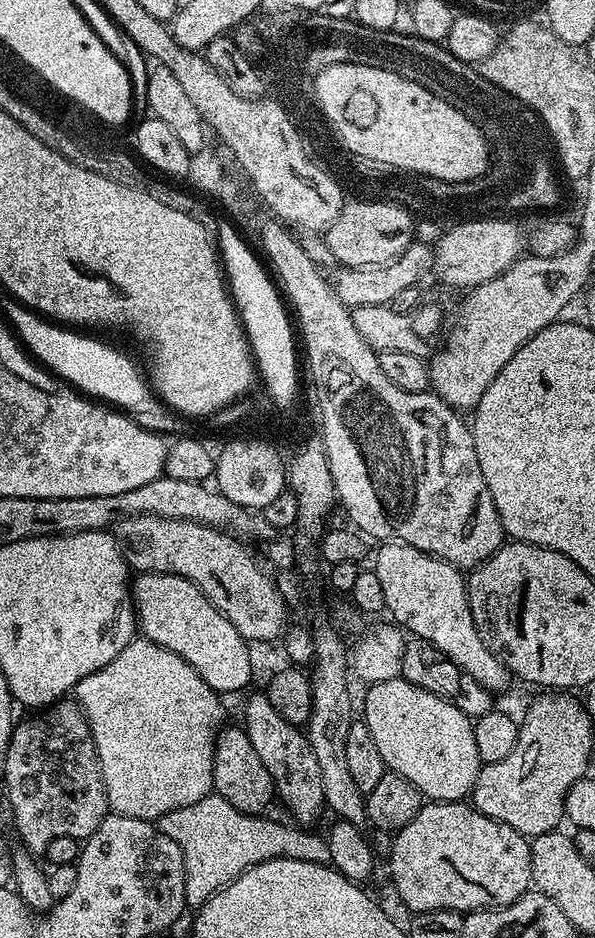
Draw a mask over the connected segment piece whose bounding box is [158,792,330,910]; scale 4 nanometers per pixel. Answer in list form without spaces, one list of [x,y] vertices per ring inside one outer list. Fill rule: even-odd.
[[[215,792],[199,799],[193,806],[179,807],[162,816],[158,821],[160,832],[178,842],[178,850],[182,850],[184,903],[189,909],[198,910],[231,880],[267,860],[301,860],[330,865],[327,839],[321,835],[307,836],[304,833],[307,831],[295,827],[283,828],[268,818],[264,814],[246,815]]]

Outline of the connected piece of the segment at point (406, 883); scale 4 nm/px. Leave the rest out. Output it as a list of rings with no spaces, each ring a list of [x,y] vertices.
[[[428,802],[421,807],[420,812],[405,826],[401,832],[395,833],[393,852],[390,859],[392,865],[392,884],[400,895],[400,900],[409,908],[409,913],[429,912],[430,910],[454,910],[461,914],[491,910],[493,908],[505,908],[510,902],[514,902],[525,892],[529,891],[532,884],[532,867],[530,866],[530,854],[532,849],[529,841],[518,830],[512,829],[486,814],[482,814],[468,802]]]

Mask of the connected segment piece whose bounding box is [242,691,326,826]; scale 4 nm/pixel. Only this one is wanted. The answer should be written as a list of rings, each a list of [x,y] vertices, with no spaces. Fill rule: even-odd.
[[[263,691],[256,692],[244,704],[244,733],[250,738],[262,766],[270,770],[270,778],[276,787],[276,796],[288,807],[288,812],[300,826],[312,824],[320,815],[325,815],[326,805],[322,794],[322,774],[318,767],[318,758],[310,746],[307,735],[297,725],[286,722]],[[300,823],[300,824],[299,824]]]

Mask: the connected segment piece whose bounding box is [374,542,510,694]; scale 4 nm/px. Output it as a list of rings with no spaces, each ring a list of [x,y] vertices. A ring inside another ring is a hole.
[[[384,542],[376,552],[374,571],[386,593],[386,612],[405,633],[432,644],[454,661],[470,678],[493,694],[510,681],[506,665],[482,642],[470,614],[468,586],[461,569],[409,544]]]

